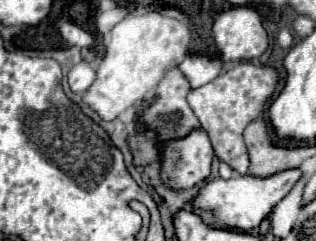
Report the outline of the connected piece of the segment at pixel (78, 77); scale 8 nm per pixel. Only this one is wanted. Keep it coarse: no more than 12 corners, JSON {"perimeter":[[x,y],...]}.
{"perimeter":[[87,62],[67,76],[73,92],[87,92],[97,74]]}

